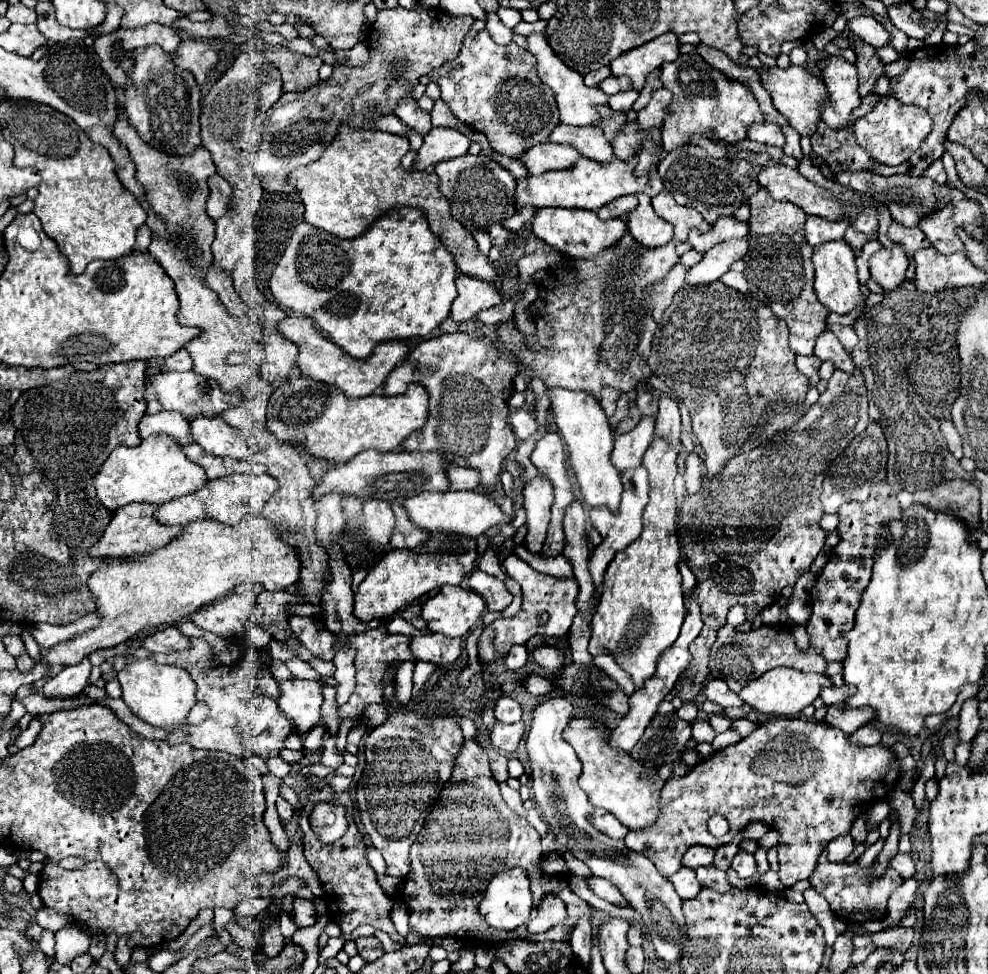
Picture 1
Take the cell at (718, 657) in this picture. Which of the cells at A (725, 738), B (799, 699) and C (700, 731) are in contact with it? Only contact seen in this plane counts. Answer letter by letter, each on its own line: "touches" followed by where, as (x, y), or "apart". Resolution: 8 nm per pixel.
A: apart
B: touches (780, 666)
C: apart

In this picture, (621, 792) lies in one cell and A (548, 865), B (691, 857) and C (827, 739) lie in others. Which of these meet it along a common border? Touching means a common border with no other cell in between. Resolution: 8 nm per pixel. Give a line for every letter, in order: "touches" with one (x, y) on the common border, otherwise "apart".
A: apart
B: apart
C: touches (659, 810)

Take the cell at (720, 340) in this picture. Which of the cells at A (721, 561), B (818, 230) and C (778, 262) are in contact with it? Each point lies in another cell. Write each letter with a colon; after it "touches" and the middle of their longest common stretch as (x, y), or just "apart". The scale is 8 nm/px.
A: touches (718, 474)
B: apart
C: touches (777, 316)

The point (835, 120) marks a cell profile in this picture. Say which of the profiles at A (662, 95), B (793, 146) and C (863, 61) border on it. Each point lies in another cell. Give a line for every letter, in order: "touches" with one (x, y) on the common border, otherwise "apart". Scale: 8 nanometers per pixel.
A: apart
B: apart
C: touches (858, 80)

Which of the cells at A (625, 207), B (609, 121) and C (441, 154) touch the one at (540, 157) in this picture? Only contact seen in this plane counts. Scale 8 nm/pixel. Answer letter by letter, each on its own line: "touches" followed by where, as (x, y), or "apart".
A: apart
B: apart
C: apart

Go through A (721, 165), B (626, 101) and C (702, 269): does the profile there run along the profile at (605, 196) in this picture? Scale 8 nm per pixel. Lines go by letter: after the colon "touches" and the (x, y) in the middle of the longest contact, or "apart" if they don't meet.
A: touches (660, 177)
B: apart
C: apart

